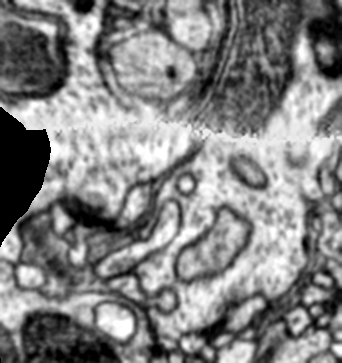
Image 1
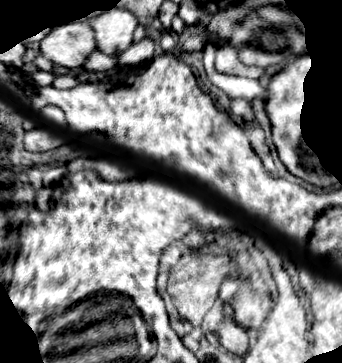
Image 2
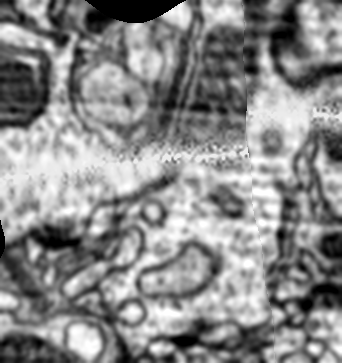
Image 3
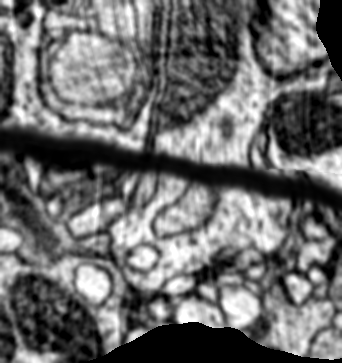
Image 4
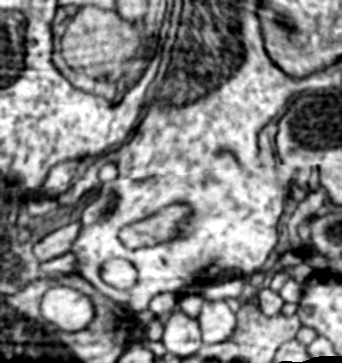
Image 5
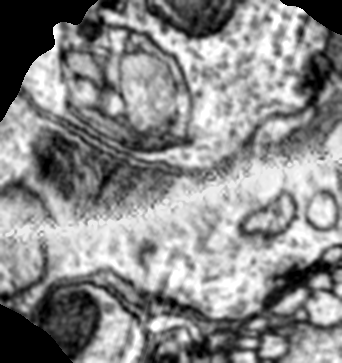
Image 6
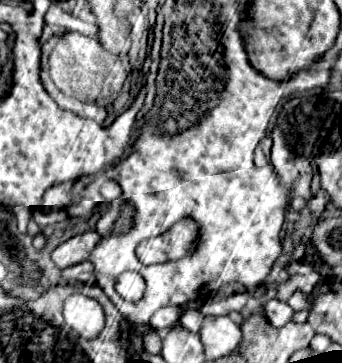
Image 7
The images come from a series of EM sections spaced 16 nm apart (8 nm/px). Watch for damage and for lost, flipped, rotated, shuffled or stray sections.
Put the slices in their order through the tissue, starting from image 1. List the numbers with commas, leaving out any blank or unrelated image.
1, 3, 4, 7, 5, 6, 2

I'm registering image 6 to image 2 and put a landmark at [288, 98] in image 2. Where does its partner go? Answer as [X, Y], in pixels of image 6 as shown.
[128, 334]

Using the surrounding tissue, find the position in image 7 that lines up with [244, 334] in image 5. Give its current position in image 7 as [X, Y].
[251, 348]

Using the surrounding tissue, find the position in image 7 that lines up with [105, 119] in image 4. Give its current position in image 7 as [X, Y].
[87, 115]

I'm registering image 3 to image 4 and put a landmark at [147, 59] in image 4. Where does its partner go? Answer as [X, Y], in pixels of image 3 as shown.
[161, 105]

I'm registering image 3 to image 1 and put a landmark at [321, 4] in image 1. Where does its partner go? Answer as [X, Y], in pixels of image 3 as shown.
[286, 19]

